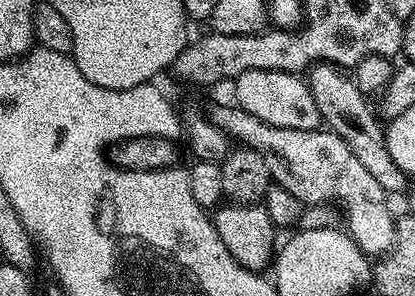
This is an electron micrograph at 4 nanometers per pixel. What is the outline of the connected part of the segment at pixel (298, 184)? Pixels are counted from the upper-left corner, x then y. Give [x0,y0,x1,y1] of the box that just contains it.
[208,105,396,257]

